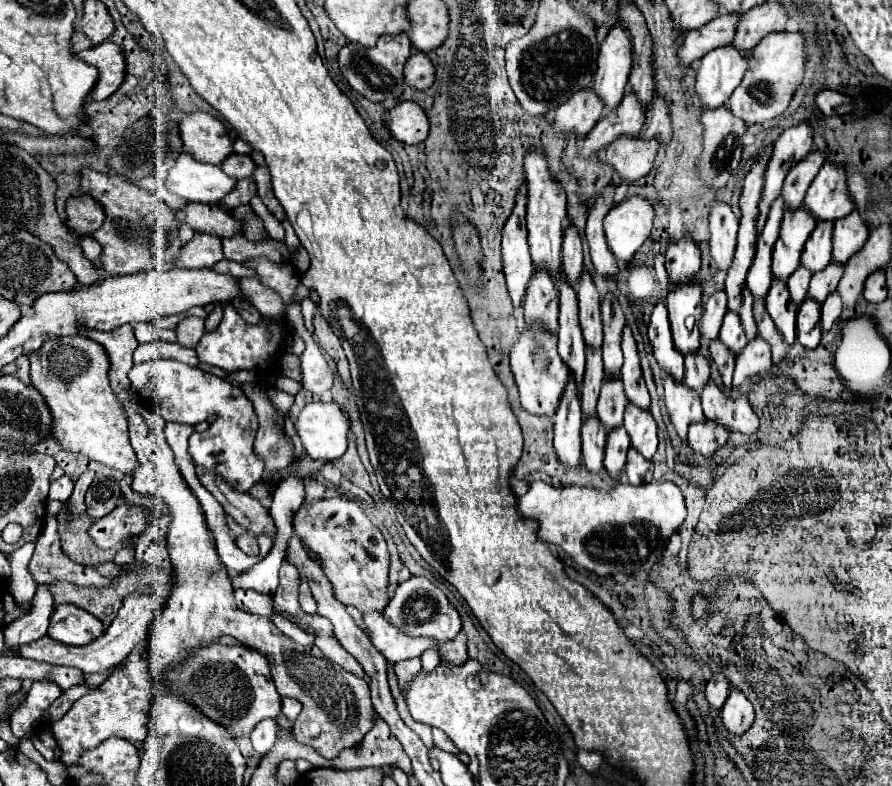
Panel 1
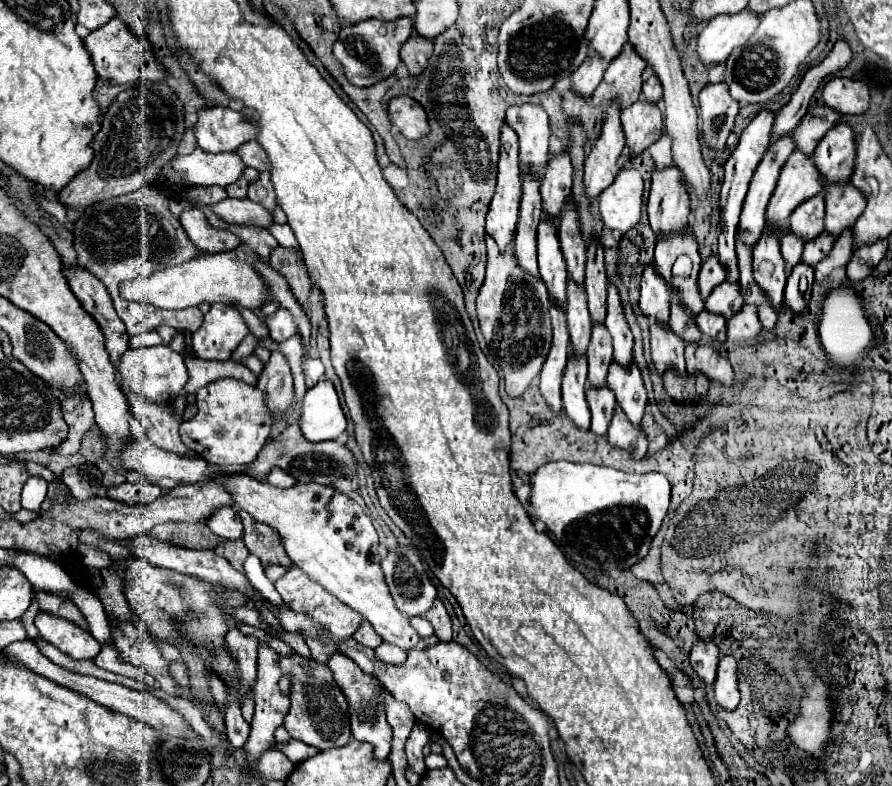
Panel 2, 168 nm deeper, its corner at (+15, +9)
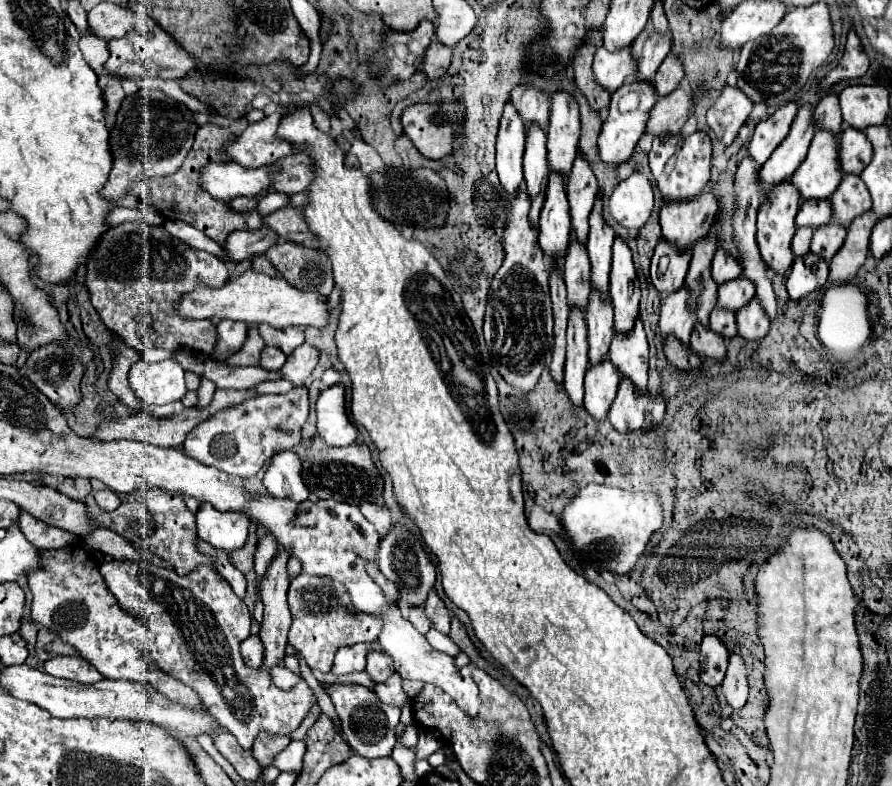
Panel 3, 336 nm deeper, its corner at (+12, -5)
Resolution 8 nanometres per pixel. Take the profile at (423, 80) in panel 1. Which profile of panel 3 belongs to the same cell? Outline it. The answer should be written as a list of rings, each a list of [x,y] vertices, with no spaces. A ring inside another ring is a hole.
[[[433,40],[429,50],[427,50],[427,54],[425,54],[421,70],[429,76],[429,80],[441,78],[447,72],[449,64],[451,64],[451,56],[453,56],[453,52],[451,52],[449,46]]]

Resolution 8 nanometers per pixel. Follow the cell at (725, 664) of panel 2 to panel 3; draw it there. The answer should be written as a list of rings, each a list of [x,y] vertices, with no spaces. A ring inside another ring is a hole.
[[[731,654],[729,658],[729,668],[725,674],[725,680],[721,682],[723,686],[723,694],[727,698],[727,702],[733,708],[743,708],[747,702],[747,668],[743,658],[739,658],[737,654]]]

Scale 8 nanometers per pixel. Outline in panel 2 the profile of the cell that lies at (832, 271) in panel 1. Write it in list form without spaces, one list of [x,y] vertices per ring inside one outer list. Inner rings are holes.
[[[822,234],[822,236],[818,236],[816,240],[812,240],[812,244],[806,244],[806,246],[804,246],[802,262],[814,268],[814,266],[816,266],[820,260],[824,260],[824,258],[830,254],[830,250],[832,250],[832,244],[834,244],[832,236],[828,236],[828,234]]]

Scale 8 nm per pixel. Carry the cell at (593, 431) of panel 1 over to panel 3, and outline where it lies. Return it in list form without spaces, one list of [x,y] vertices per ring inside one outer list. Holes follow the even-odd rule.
[[[571,308],[567,326],[565,390],[575,406],[583,406],[583,378],[587,372],[587,330],[581,308]]]

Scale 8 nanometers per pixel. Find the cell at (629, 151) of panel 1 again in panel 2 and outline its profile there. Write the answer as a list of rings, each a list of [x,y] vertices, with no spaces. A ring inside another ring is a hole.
[[[638,100],[636,104],[632,104],[632,108],[624,108],[620,112],[620,120],[626,136],[626,148],[632,156],[640,156],[662,136],[664,120],[660,108],[654,104]]]

